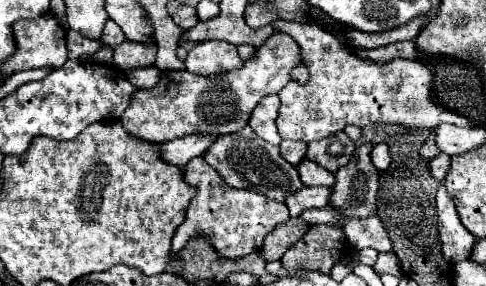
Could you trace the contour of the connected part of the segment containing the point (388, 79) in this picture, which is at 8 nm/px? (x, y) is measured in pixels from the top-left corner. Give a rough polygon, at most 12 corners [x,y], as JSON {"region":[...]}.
{"region":[[273,22],[309,82],[281,92],[283,140],[347,124],[433,130],[437,106],[419,60],[359,60],[315,24]]}

